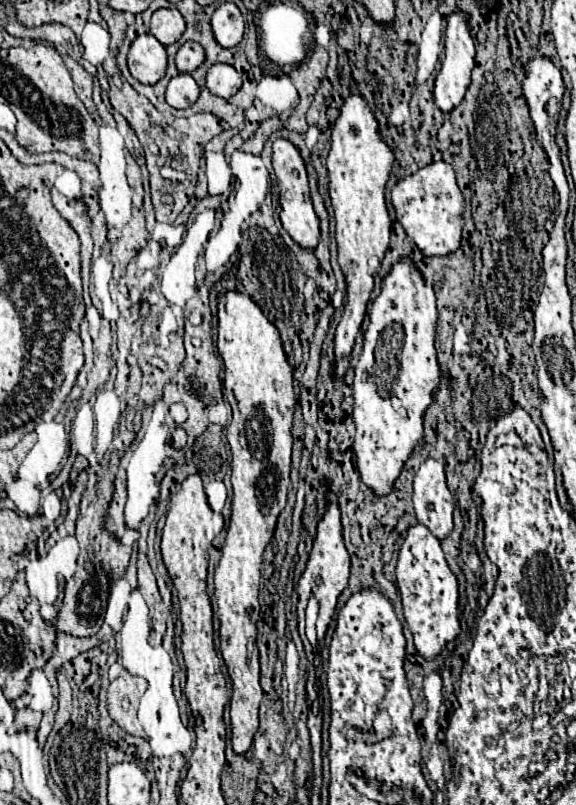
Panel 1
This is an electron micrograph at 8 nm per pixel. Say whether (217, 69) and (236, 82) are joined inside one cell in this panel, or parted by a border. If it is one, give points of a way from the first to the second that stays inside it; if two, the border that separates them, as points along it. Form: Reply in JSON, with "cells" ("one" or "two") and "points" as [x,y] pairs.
{"cells":"one","points":[[227,75]]}

